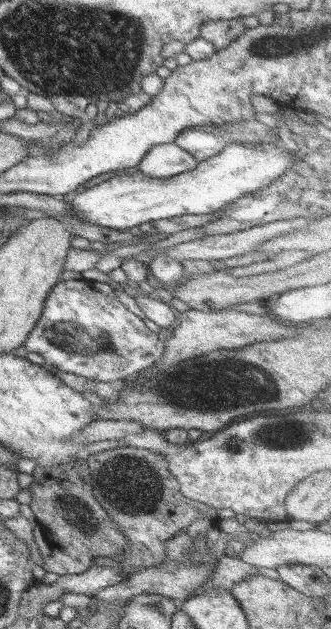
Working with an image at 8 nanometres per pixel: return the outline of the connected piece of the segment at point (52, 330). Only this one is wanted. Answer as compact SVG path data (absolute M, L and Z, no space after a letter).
M76 279L57 282L44 299L42 312L32 331L26 336L24 348L44 359L45 366L52 366L62 372L82 376L91 381L114 382L126 380L156 364L164 352L163 339L150 332L142 319L130 313L117 298L108 298L102 292L90 288L88 280Z

